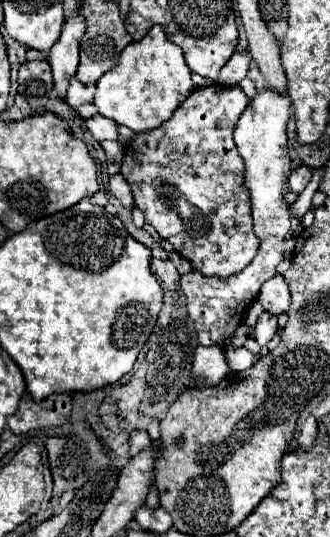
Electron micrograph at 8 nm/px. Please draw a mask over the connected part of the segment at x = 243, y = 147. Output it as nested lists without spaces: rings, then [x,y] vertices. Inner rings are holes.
[[[266,88],[248,102],[248,108],[242,112],[234,130],[236,148],[246,164],[246,188],[250,190],[250,198],[252,198],[254,232],[260,240],[260,250],[256,258],[242,272],[232,274],[228,278],[204,276],[202,272],[192,270],[184,274],[180,280],[182,290],[186,294],[188,314],[198,332],[198,342],[204,346],[222,344],[226,350],[226,362],[234,372],[244,372],[256,362],[256,356],[252,356],[250,350],[246,348],[236,350],[230,346],[234,330],[240,326],[246,306],[254,302],[262,284],[276,274],[276,266],[280,264],[282,254],[294,250],[294,240],[286,238],[290,234],[290,212],[288,212],[288,204],[284,202],[284,194],[288,192],[286,188],[288,176],[292,168],[292,160],[288,156],[288,138],[286,138],[286,124],[292,110],[290,106],[292,104],[288,96],[280,96],[276,90]]]

